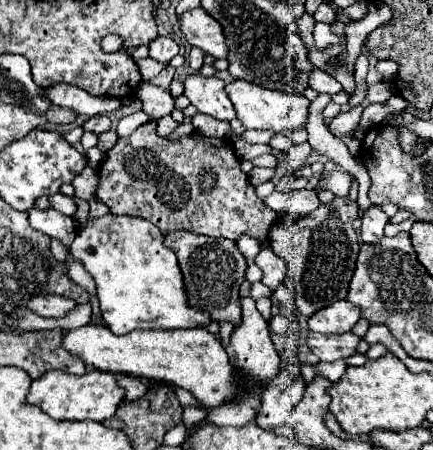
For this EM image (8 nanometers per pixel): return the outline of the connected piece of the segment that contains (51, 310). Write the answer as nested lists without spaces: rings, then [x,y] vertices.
[[[38,295],[28,305],[28,309],[38,313],[40,317],[54,317],[54,319],[66,317],[74,307],[76,307],[76,301],[68,297],[54,297],[54,295],[46,295],[46,297]]]

